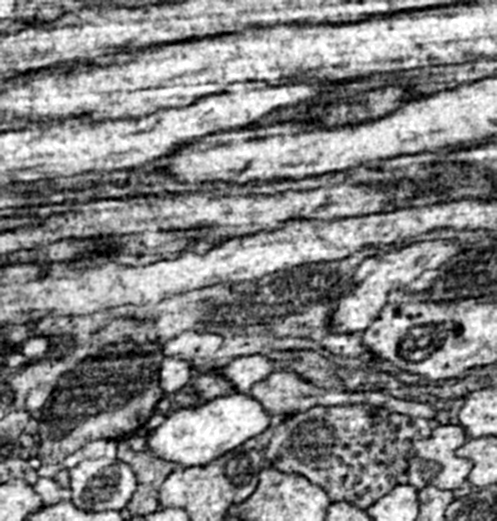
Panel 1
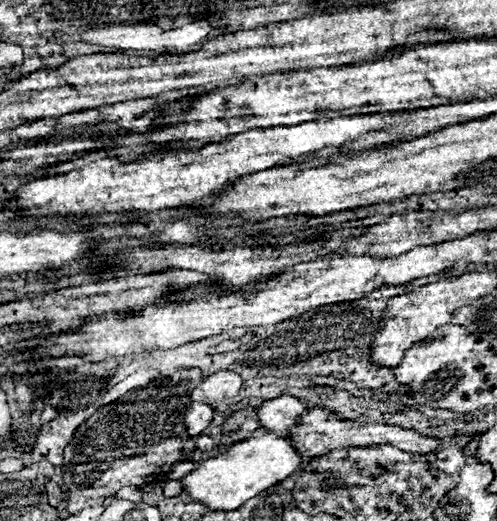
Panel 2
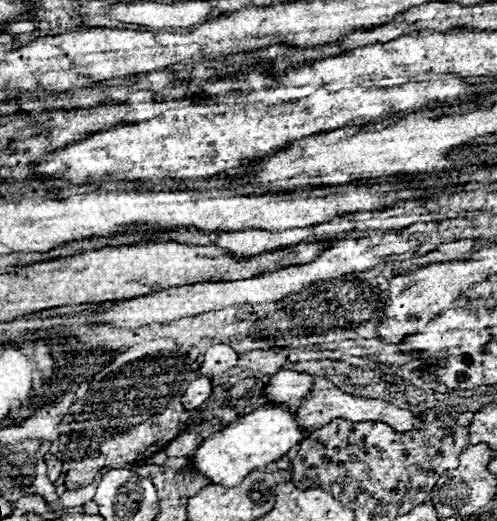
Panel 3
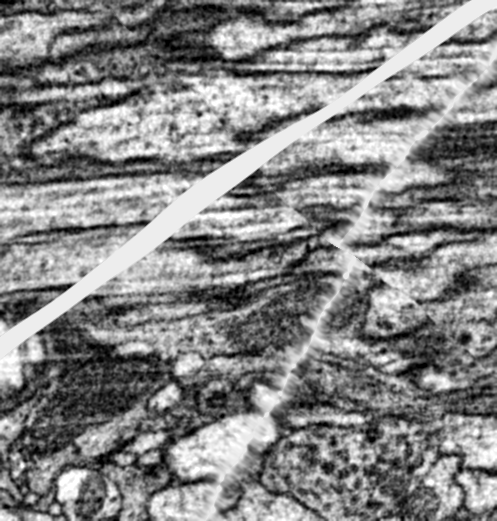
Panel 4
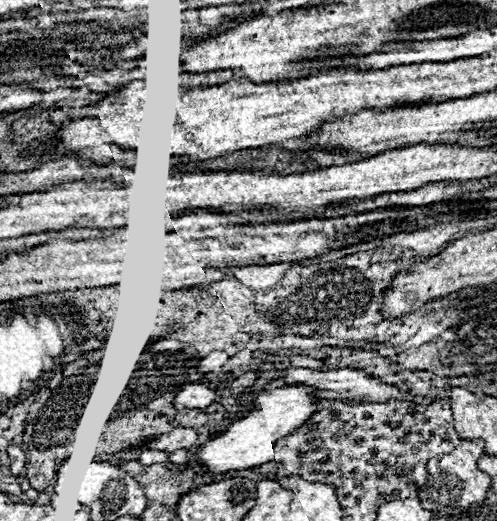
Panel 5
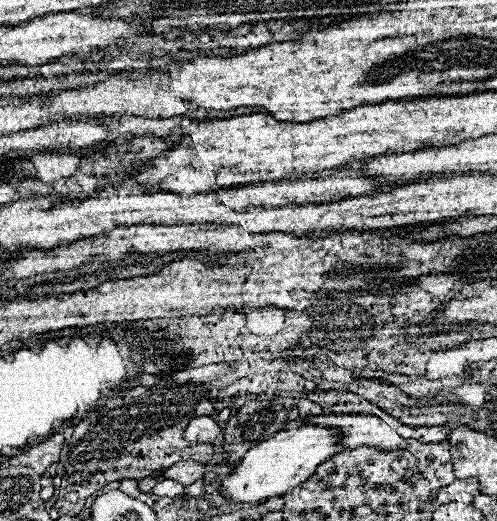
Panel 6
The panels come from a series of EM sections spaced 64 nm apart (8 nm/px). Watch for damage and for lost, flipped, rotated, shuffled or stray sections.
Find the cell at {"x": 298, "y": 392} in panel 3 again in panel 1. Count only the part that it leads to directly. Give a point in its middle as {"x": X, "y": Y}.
{"x": 245, "y": 372}

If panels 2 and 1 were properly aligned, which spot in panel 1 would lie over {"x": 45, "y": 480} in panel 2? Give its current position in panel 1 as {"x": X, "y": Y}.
{"x": 22, "y": 430}

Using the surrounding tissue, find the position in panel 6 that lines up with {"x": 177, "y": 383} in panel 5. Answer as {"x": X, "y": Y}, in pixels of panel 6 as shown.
{"x": 183, "y": 415}

